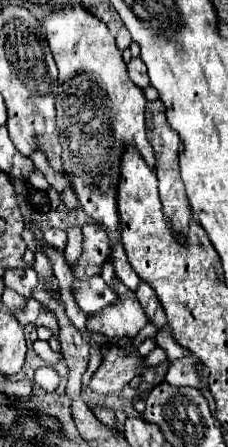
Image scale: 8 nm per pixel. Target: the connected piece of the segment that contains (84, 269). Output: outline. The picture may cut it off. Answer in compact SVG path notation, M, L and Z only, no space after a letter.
M88 222L82 226L84 242L82 242L82 256L78 262L68 264L76 280L90 280L102 274L104 262L110 258L110 240L106 230L100 224Z

